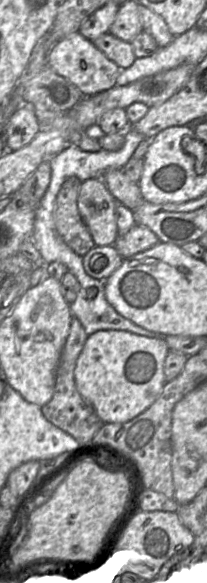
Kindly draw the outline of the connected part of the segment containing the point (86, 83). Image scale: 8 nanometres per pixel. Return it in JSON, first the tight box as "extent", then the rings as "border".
{"extent":[47,32,121,97],"border":[[[79,32],[72,33],[56,42],[47,55],[47,64],[58,75],[76,86],[84,97],[114,87],[121,71],[119,66]]]}

